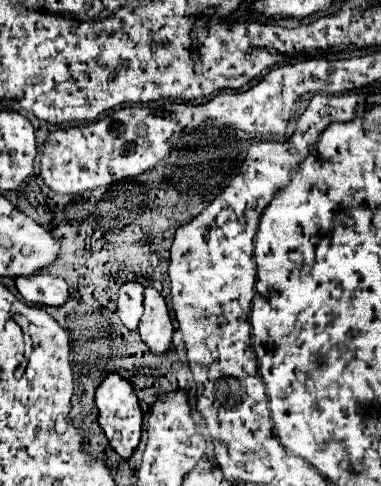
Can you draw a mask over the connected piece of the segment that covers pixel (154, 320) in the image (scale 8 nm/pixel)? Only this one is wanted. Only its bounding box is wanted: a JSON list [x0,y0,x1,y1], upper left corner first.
[139,288,173,356]

